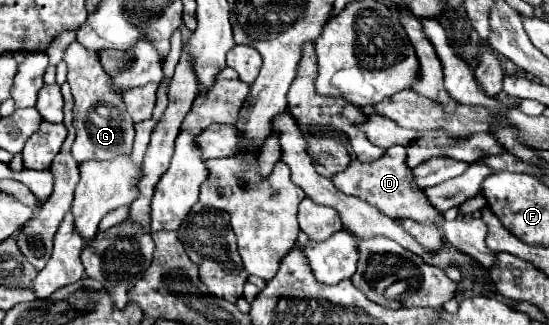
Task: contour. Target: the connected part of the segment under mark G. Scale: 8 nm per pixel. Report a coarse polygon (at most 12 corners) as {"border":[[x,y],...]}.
{"border":[[64,51],[74,95],[72,157],[132,153],[134,125],[98,55]]}

